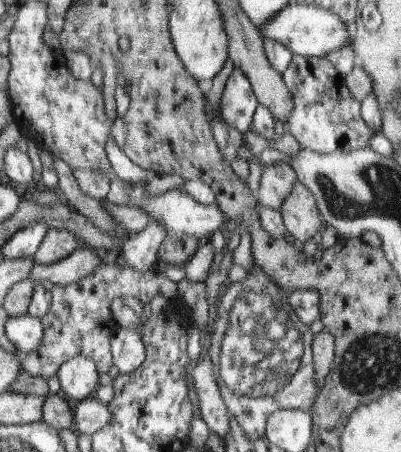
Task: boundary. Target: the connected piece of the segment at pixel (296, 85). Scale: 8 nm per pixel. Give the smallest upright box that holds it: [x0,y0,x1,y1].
[281,55,379,154]

